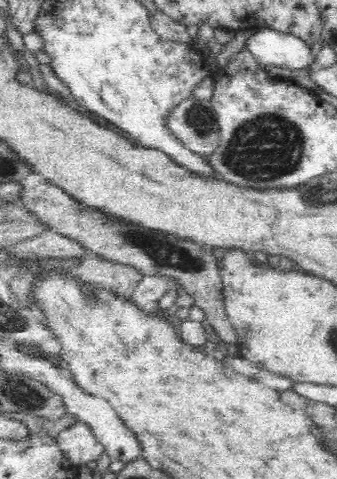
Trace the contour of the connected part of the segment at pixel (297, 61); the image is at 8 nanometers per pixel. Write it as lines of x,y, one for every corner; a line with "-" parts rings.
269,28
257,29
245,41
245,48
266,67
307,69
314,64
311,47
299,37

